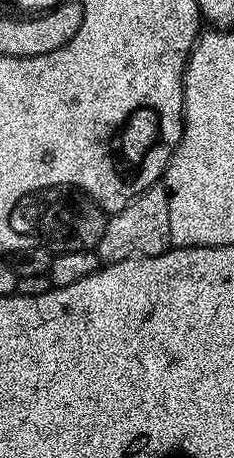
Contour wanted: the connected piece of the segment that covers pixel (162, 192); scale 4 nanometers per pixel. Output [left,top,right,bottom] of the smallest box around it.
[95,185,171,264]

